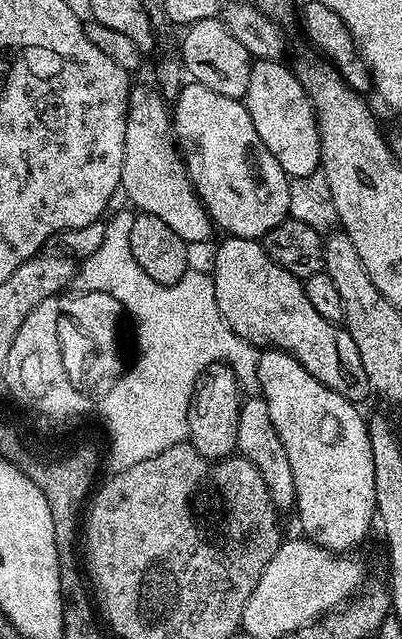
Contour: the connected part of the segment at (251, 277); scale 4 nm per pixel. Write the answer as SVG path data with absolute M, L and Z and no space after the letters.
M231 236L223 239L225 242L216 250L216 259L212 262L210 273L212 283L214 284L214 296L218 300L218 308L222 312L222 316L228 322L228 326L238 335L242 336L253 346L257 348L275 348L285 350L287 354L292 354L302 364L302 368L306 368L306 372L310 372L310 376L314 376L318 380L322 380L322 384L326 384L326 388L330 388L334 392L338 392L338 396L346 396L351 402L357 404L363 403L364 397L369 397L370 387L366 380L366 368L362 368L362 356L358 356L358 348L354 348L354 340L348 335L348 331L343 325L326 320L326 316L318 316L314 304L310 304L310 300L306 300L306 292L301 279L296 278L290 272L286 272L286 268L282 268L274 260L270 260L270 256L264 251L263 245L255 238L234 238Z

